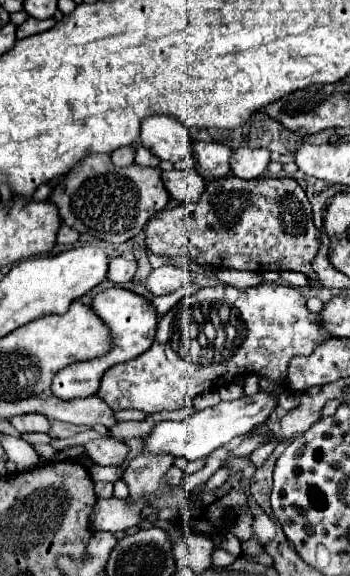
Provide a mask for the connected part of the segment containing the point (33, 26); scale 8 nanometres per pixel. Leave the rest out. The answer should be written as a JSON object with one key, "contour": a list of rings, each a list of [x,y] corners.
{"contour":[[[29,18],[25,24],[17,26],[17,38],[23,40],[23,38],[29,38],[33,34],[39,34],[39,32],[45,32],[49,28],[55,26],[55,20],[49,18],[49,20],[37,20],[37,18]]]}

